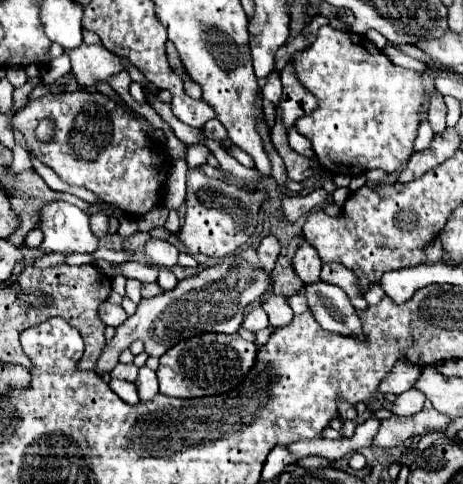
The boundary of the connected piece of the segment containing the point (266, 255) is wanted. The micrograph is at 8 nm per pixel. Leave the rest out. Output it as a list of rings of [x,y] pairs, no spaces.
[[[269,235],[269,237],[265,237],[265,239],[261,241],[257,253],[259,253],[259,259],[261,259],[263,271],[271,273],[271,269],[275,267],[275,261],[277,261],[277,257],[279,257],[279,251],[281,251],[281,243],[279,243],[273,235]]]

